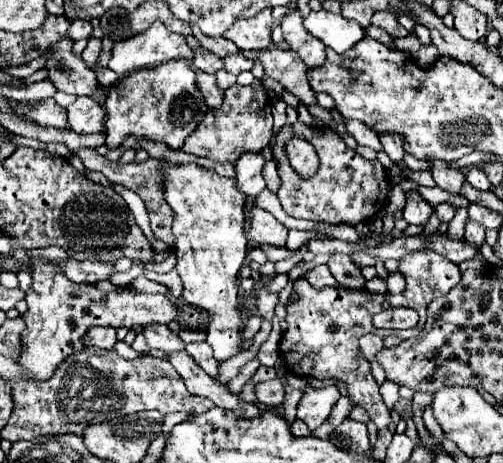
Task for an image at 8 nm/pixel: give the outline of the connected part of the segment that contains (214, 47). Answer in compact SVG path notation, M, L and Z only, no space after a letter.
M192 25L192 29L194 29L194 37L200 41L200 45L202 45L206 51L210 51L210 53L214 53L214 55L218 55L218 57L226 57L226 55L238 53L238 47L236 47L232 41L228 41L228 39L224 39L224 37L208 37L208 35L204 35L196 25Z

